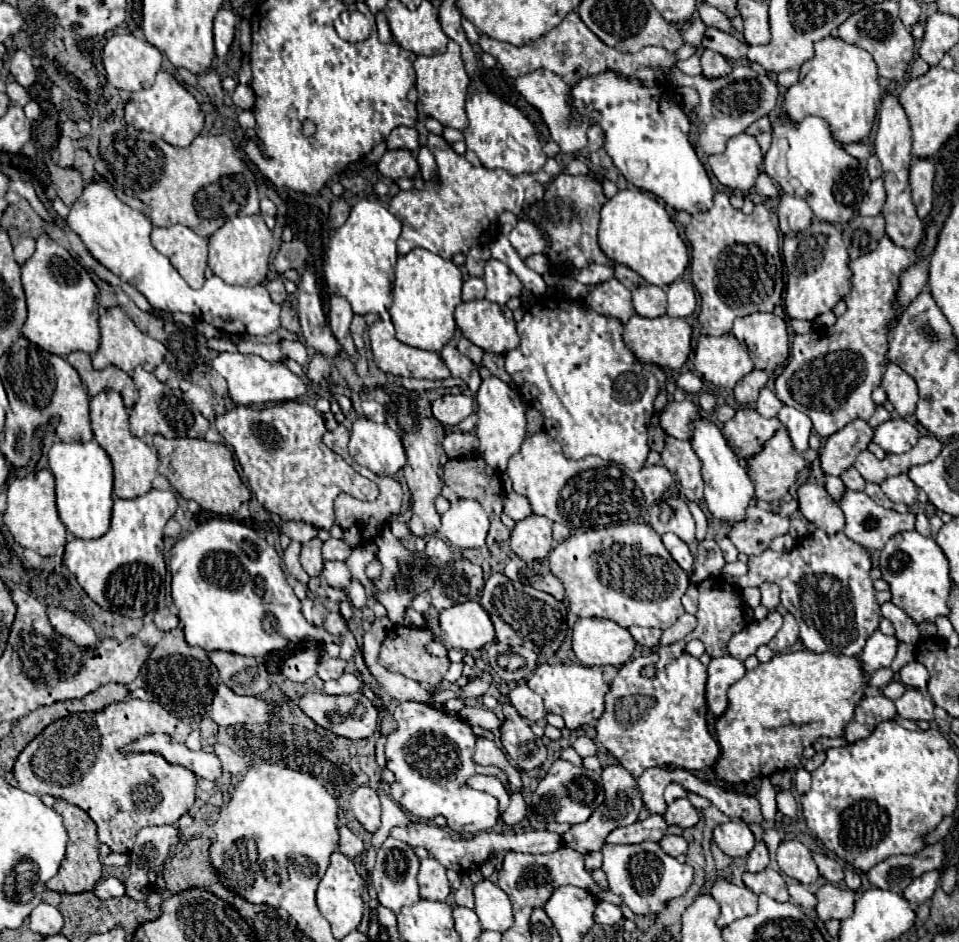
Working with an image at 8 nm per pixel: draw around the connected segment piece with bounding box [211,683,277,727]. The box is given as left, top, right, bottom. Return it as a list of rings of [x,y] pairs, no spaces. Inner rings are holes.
[[[217,685],[213,703],[211,703],[211,717],[217,725],[245,725],[245,723],[259,723],[271,721],[271,711],[275,703],[265,703],[257,697],[241,697],[231,693],[227,685]]]

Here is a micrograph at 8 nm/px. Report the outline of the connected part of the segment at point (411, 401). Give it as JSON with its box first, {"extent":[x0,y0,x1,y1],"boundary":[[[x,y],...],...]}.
{"extent":[385,389,445,537],"boundary":[[[395,389],[389,393],[389,401],[385,403],[385,415],[387,415],[387,425],[393,431],[399,431],[405,453],[407,453],[407,465],[403,467],[403,475],[405,481],[409,485],[411,491],[411,499],[413,499],[413,507],[411,507],[411,521],[409,521],[409,529],[413,535],[417,537],[425,537],[425,535],[435,535],[441,527],[441,517],[435,511],[435,499],[441,493],[443,487],[443,479],[439,477],[439,459],[441,459],[441,441],[445,437],[443,433],[443,425],[433,417],[429,401],[425,403],[421,395],[417,395],[417,391],[407,391],[407,389]]]}

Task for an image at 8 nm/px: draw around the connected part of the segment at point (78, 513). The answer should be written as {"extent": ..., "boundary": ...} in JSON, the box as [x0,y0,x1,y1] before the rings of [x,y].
{"extent":[49,441,113,539],"boundary":[[[57,441],[49,455],[49,469],[55,475],[57,509],[63,525],[79,539],[97,539],[109,531],[113,506],[113,467],[109,455],[97,441],[61,443]]]}

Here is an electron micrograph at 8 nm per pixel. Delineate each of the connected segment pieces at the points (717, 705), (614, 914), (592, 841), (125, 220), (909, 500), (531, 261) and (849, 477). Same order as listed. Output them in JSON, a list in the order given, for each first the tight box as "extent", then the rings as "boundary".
[{"extent":[707,655,745,715],"boundary":[[[725,655],[711,659],[707,679],[707,707],[713,715],[721,715],[727,709],[727,689],[745,675],[745,667],[739,659]]]},{"extent":[593,901,623,925],"boundary":[[[599,901],[593,919],[595,919],[595,923],[601,923],[601,925],[615,925],[623,919],[623,915],[617,905],[607,903],[607,901]]]},{"extent":[563,765,643,853],"boundary":[[[613,765],[613,767],[605,767],[603,769],[603,787],[605,787],[605,801],[599,809],[595,809],[595,813],[579,825],[573,825],[565,835],[563,835],[563,843],[567,847],[573,847],[579,853],[591,853],[591,851],[601,851],[605,837],[617,829],[617,827],[625,827],[637,821],[639,811],[643,809],[643,801],[641,801],[641,793],[637,787],[637,781],[621,767],[621,765]]]},{"extent":[67,183,279,335],"boundary":[[[89,183],[83,195],[71,207],[67,223],[81,237],[89,253],[119,279],[135,285],[137,291],[143,293],[151,303],[151,307],[187,313],[195,319],[209,321],[223,333],[267,335],[279,329],[279,305],[269,299],[269,293],[263,285],[233,287],[213,275],[201,289],[191,289],[169,263],[169,259],[151,245],[151,221],[141,211],[123,203],[109,187]]]},{"extent":[881,475,917,505],"boundary":[[[893,475],[887,477],[881,483],[881,489],[885,493],[887,499],[891,499],[893,503],[905,503],[905,505],[913,505],[917,501],[917,487],[915,483],[905,475]]]},{"extent":[525,255,549,275],"boundary":[[[531,255],[531,257],[525,259],[525,265],[527,265],[529,269],[537,271],[539,275],[543,275],[543,273],[549,269],[549,265],[547,265],[547,257],[545,257],[545,255]]]},{"extent":[841,467,865,491],"boundary":[[[849,467],[841,473],[841,481],[845,483],[845,487],[855,489],[855,491],[863,491],[865,489],[865,481],[861,477],[861,473],[855,467]]]}]

